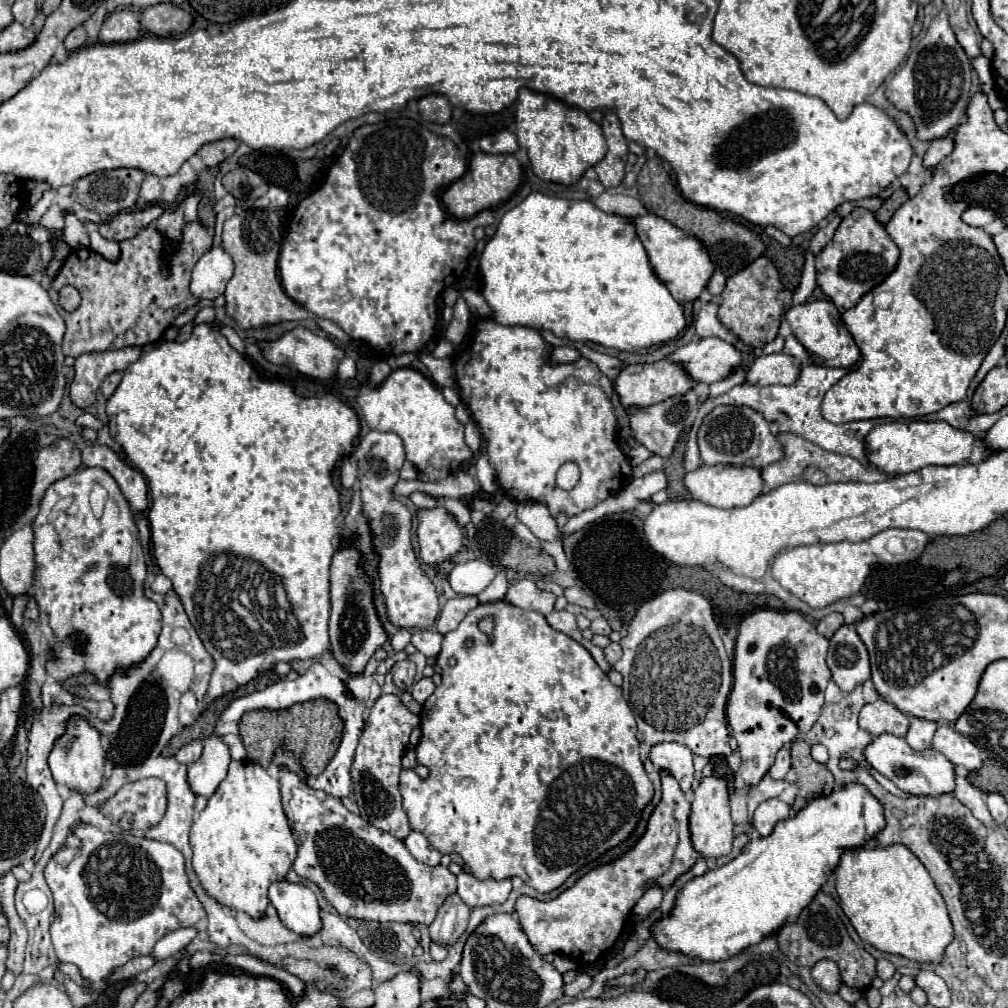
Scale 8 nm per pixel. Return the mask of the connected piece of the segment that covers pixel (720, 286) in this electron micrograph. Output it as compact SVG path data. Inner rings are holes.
M715 271L713 277L711 277L711 281L709 281L707 291L709 291L713 297L717 297L717 295L723 293L723 289L725 289L725 277L723 277L721 271Z

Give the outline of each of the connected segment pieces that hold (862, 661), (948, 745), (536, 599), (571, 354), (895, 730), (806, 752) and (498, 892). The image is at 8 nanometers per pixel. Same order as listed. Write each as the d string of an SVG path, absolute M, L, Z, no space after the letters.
M843 625L831 637L827 667L843 693L851 693L857 685L863 685L871 677L867 649L853 627Z
M941 725L937 729L933 737L933 749L943 753L953 765L963 765L967 771L977 771L983 765L983 755L977 745L949 725Z
M521 579L517 585L511 585L505 601L509 601L511 605L517 605L521 609L533 609L539 611L543 615L551 615L555 609L555 595L539 589L531 579Z
M555 347L555 351L553 351L555 363L571 363L577 359L579 359L579 351L573 347Z
M879 699L863 705L859 713L859 725L875 737L881 733L903 737L905 731L909 729L909 719L901 711L897 711L891 703Z
M795 741L791 745L791 759L793 769L797 773L797 799L793 803L793 809L803 809L811 799L819 795L827 795L833 791L833 775L827 771L825 765L817 763L811 757L811 747L805 741Z
M461 871L457 875L457 893L469 907L503 903L511 893L511 879L477 879L469 871Z

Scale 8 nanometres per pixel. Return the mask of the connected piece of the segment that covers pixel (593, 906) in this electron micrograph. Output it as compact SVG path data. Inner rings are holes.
M661 771L661 787L663 787L663 797L653 809L645 833L633 845L633 849L629 849L627 853L623 853L611 863L591 869L589 873L579 877L575 885L565 889L553 901L537 901L527 895L521 895L517 899L515 913L519 917L519 923L529 943L539 955L563 953L579 965L594 963L603 951L607 951L617 941L629 911L643 895L643 891L649 885L653 885L655 879L671 867L671 859L679 843L679 827L687 827L691 803L685 799L679 783L669 771ZM575 919L585 919L585 925L581 925L581 921L575 925ZM591 923L605 923L609 931L601 931L601 927L597 925L591 931Z

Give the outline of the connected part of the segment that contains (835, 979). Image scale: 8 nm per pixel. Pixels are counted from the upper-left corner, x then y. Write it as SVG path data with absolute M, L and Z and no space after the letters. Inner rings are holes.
M821 959L819 963L815 963L811 969L811 975L813 975L815 983L827 993L837 993L841 987L839 967L831 959Z

